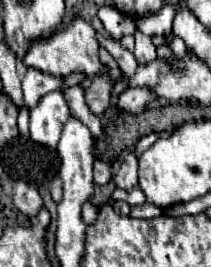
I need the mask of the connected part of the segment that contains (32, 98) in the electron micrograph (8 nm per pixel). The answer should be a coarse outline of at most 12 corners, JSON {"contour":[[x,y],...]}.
{"contour":[[28,69],[22,79],[24,107],[60,89],[62,79]]}

